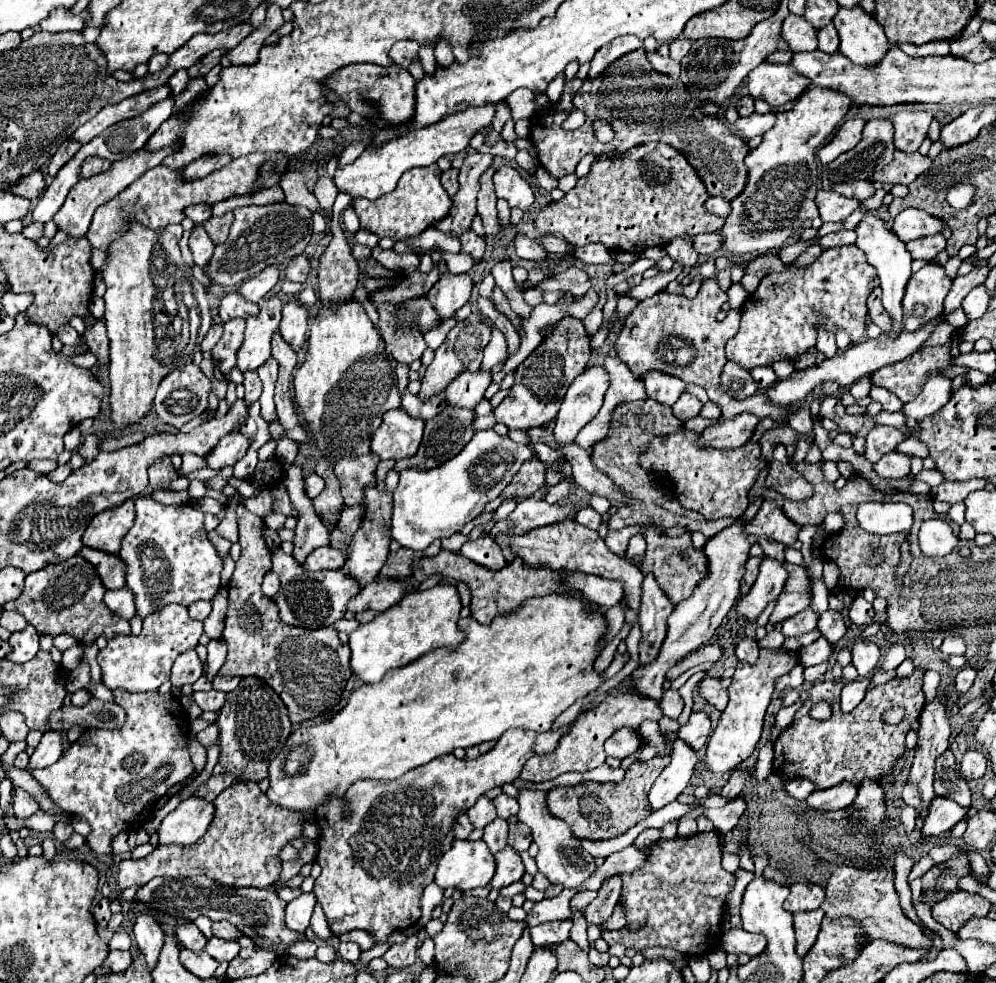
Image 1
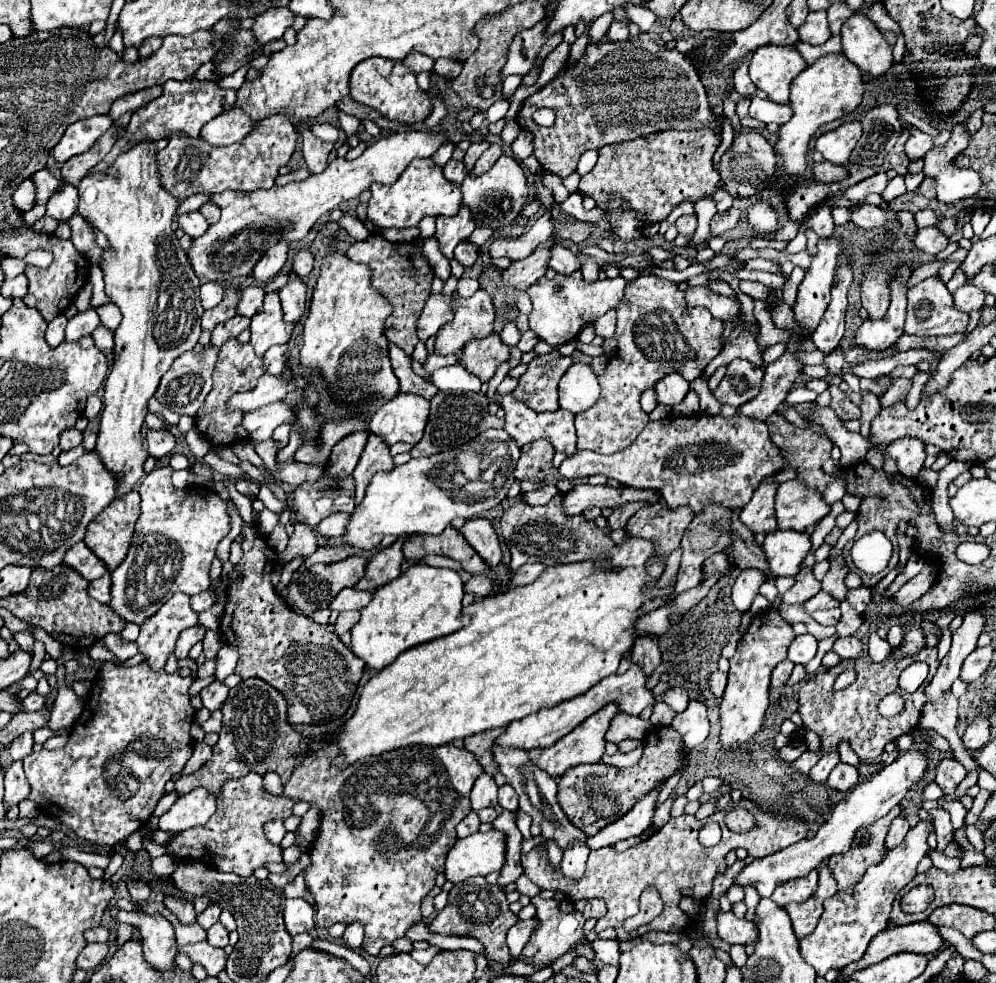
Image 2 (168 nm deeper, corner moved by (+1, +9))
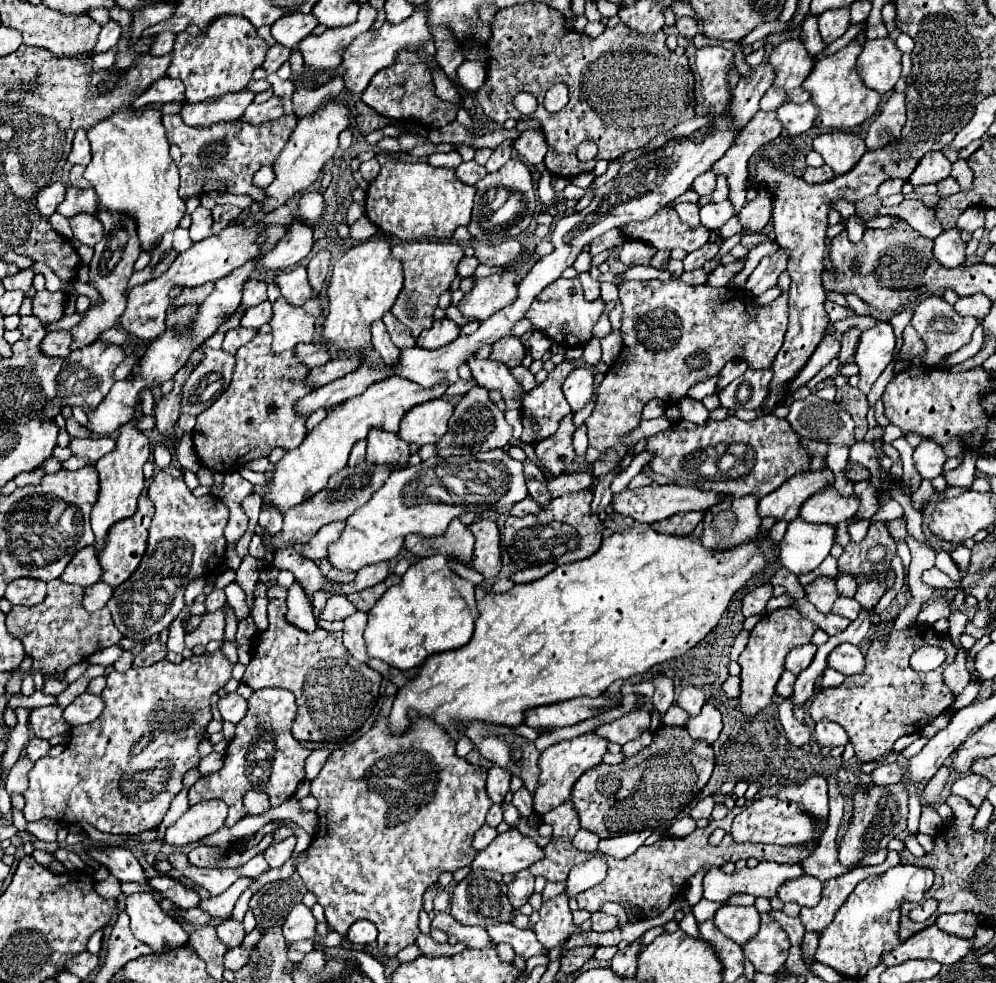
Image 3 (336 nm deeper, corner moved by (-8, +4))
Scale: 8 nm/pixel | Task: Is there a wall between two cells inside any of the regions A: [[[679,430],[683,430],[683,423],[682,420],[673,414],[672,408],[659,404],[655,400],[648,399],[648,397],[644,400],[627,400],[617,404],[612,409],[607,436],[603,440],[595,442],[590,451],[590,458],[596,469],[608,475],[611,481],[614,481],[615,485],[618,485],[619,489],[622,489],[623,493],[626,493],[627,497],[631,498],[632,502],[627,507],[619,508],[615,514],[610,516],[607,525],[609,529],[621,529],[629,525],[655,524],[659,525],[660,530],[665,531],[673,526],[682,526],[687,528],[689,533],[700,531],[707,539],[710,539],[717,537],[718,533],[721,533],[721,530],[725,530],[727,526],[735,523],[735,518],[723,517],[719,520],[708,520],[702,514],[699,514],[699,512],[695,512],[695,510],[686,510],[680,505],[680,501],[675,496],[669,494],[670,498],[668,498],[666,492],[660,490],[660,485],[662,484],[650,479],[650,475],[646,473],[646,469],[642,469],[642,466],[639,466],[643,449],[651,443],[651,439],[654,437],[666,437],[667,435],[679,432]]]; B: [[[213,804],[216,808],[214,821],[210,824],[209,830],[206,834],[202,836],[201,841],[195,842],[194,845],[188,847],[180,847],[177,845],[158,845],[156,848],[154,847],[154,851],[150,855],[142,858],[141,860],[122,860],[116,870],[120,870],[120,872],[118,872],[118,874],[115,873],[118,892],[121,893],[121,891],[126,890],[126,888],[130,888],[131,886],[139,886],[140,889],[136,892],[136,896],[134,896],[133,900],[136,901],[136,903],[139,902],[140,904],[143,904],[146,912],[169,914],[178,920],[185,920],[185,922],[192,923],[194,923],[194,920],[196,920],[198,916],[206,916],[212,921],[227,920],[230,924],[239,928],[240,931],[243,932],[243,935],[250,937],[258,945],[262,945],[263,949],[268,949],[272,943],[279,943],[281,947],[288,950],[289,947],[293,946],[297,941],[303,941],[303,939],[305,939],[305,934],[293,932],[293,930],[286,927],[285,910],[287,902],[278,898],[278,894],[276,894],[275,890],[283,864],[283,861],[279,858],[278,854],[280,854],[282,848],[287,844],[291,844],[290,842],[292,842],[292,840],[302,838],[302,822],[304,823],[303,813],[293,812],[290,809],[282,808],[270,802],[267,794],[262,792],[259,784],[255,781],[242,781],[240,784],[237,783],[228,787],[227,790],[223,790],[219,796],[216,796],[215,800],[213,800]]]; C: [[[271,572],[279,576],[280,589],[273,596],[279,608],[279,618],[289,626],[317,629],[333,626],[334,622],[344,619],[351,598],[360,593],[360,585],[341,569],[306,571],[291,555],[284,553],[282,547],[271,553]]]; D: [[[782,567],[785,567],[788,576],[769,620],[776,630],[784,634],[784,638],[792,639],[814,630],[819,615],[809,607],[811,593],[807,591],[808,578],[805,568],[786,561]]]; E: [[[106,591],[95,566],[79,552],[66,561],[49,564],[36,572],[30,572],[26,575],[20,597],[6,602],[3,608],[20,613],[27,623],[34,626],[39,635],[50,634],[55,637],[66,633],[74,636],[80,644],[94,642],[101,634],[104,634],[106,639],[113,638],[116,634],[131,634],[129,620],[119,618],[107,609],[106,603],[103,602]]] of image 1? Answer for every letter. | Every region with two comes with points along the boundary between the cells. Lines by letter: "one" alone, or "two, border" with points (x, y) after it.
A: one
B: two, border (139, 886), (155, 876), (188, 877), (197, 874), (232, 887), (274, 886)
C: one
D: two, border (808, 607), (779, 621), (775, 625)
E: one

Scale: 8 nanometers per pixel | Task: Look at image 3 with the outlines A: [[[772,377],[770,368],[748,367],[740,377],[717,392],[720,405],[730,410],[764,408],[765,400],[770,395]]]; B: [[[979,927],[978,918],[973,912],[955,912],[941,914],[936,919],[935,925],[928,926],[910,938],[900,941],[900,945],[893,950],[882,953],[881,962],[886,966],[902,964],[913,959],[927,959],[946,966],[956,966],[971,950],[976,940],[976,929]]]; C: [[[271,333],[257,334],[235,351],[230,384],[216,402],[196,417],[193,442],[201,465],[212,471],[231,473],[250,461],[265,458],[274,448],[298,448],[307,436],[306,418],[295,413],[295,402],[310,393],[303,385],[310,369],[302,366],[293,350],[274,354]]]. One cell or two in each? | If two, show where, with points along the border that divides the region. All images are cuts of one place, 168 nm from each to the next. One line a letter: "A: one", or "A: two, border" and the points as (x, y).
A: one
B: two, border (935, 925), (948, 933), (965, 939), (971, 945)
C: one

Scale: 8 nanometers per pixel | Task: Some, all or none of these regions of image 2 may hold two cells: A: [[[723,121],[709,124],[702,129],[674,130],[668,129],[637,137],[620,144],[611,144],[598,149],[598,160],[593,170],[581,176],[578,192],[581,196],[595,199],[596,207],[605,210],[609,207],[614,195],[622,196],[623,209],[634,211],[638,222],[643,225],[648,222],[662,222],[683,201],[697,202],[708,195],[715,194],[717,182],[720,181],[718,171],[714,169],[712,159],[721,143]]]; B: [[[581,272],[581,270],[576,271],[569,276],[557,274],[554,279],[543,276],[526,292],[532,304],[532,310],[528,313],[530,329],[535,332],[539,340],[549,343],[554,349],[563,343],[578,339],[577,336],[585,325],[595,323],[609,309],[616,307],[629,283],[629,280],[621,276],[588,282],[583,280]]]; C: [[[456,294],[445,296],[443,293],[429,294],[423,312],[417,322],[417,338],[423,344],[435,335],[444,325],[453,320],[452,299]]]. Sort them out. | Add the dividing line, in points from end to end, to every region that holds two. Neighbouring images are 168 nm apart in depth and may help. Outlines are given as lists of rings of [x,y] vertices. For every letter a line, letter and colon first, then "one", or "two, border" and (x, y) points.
A: one
B: one
C: one

